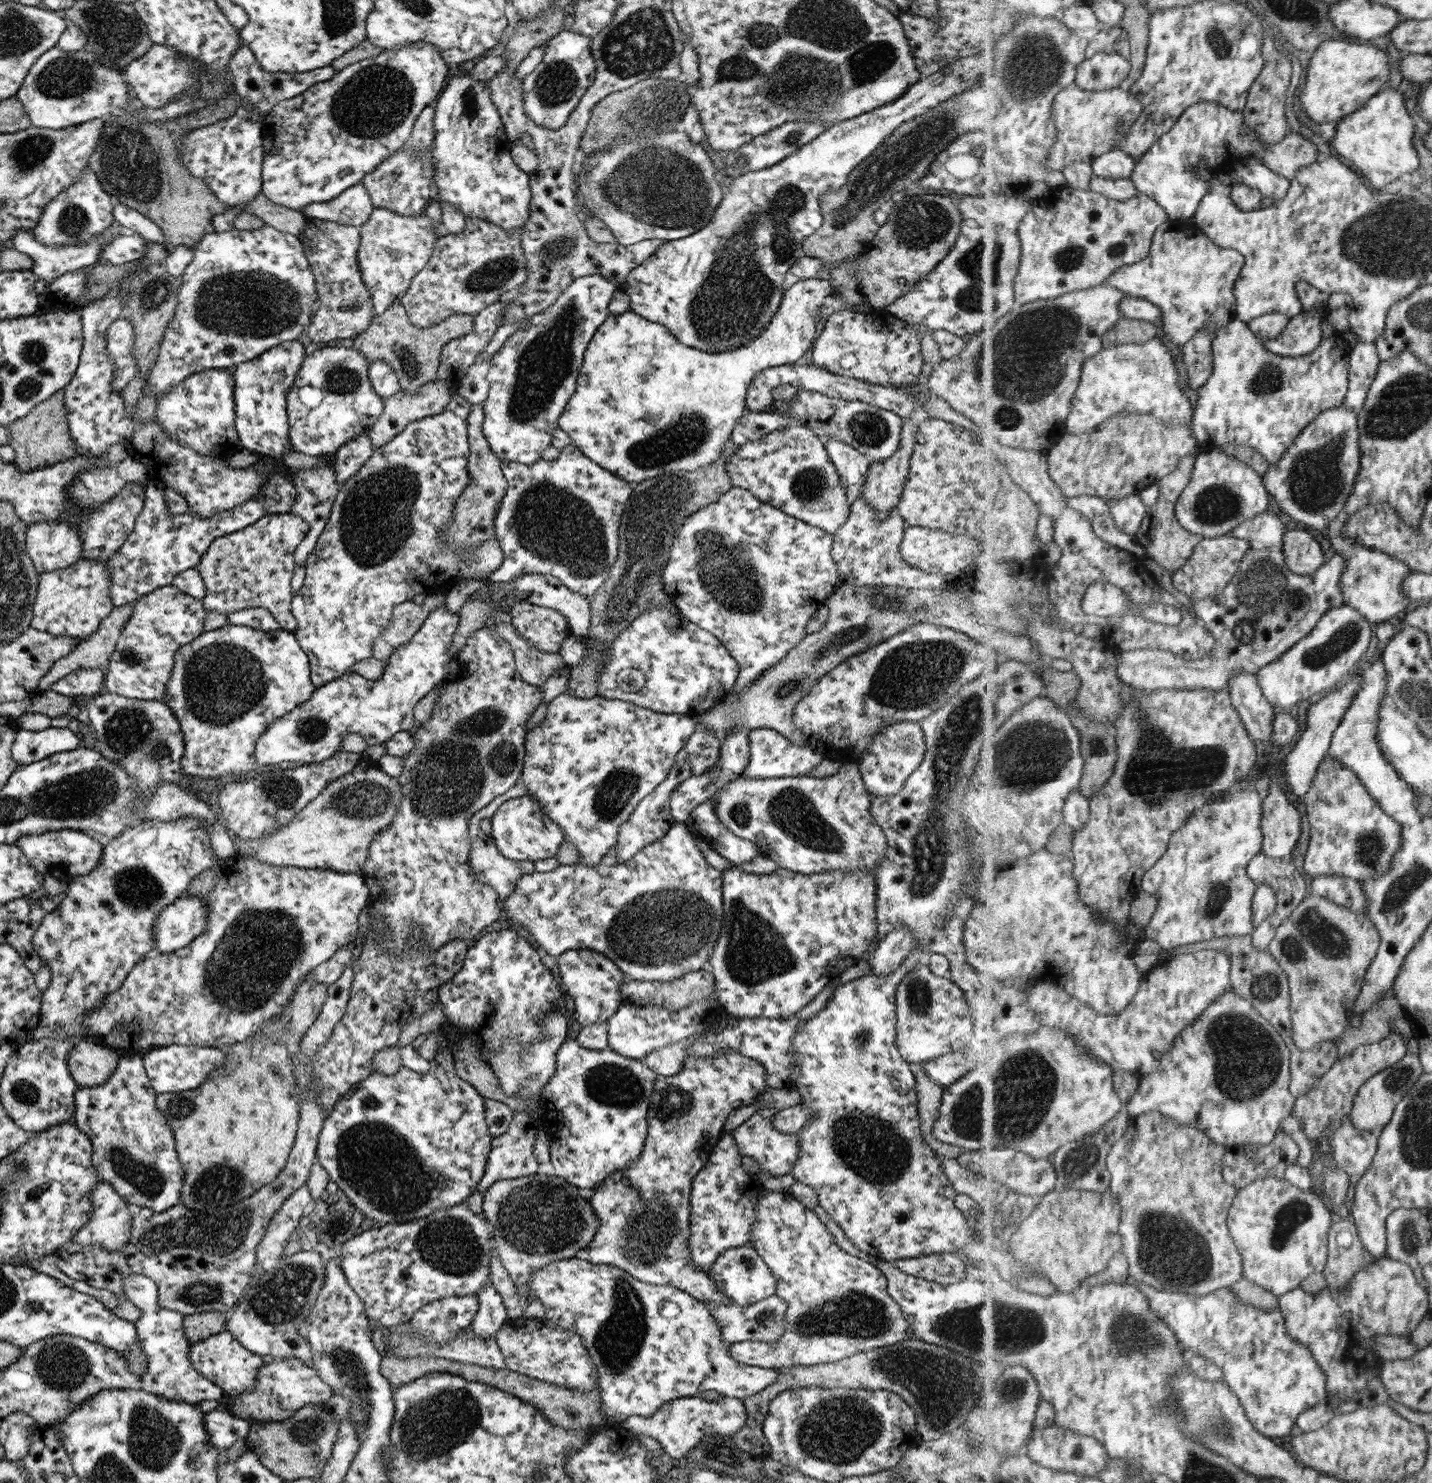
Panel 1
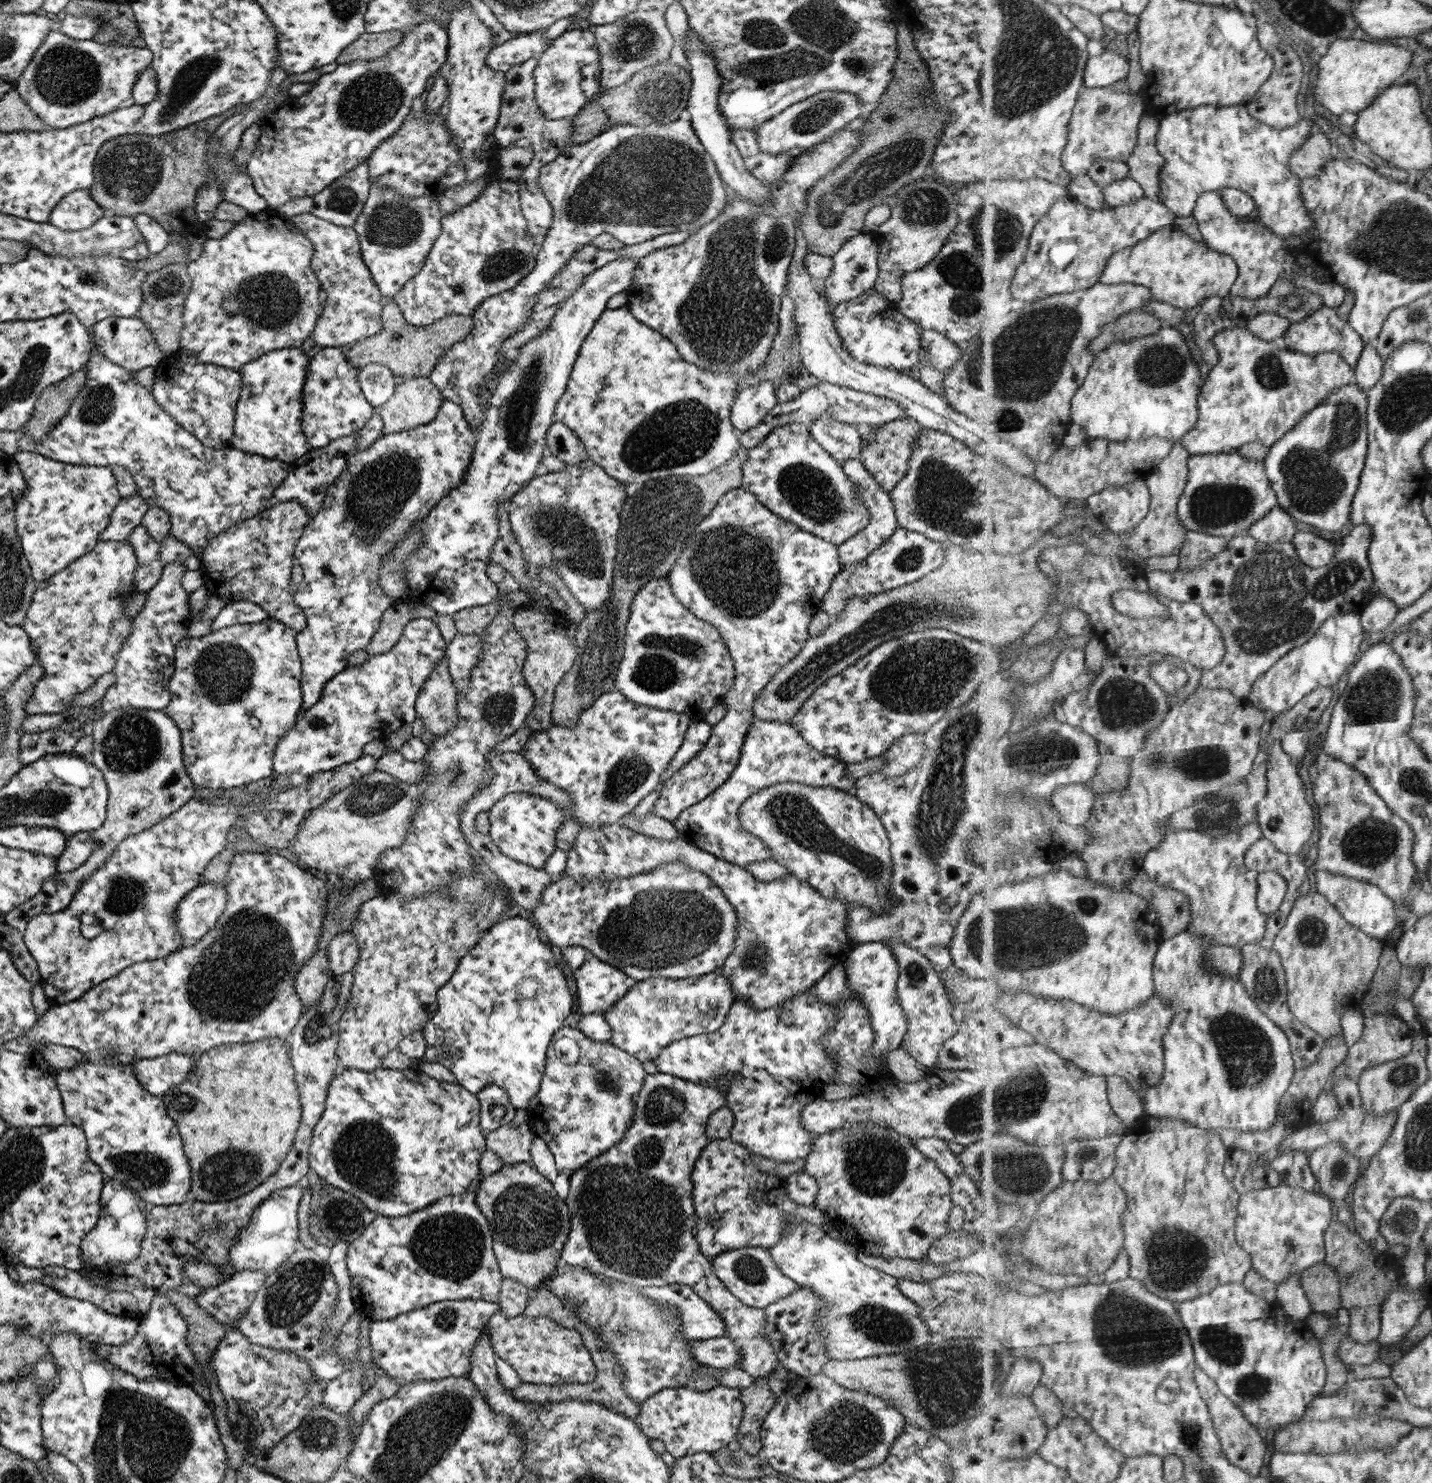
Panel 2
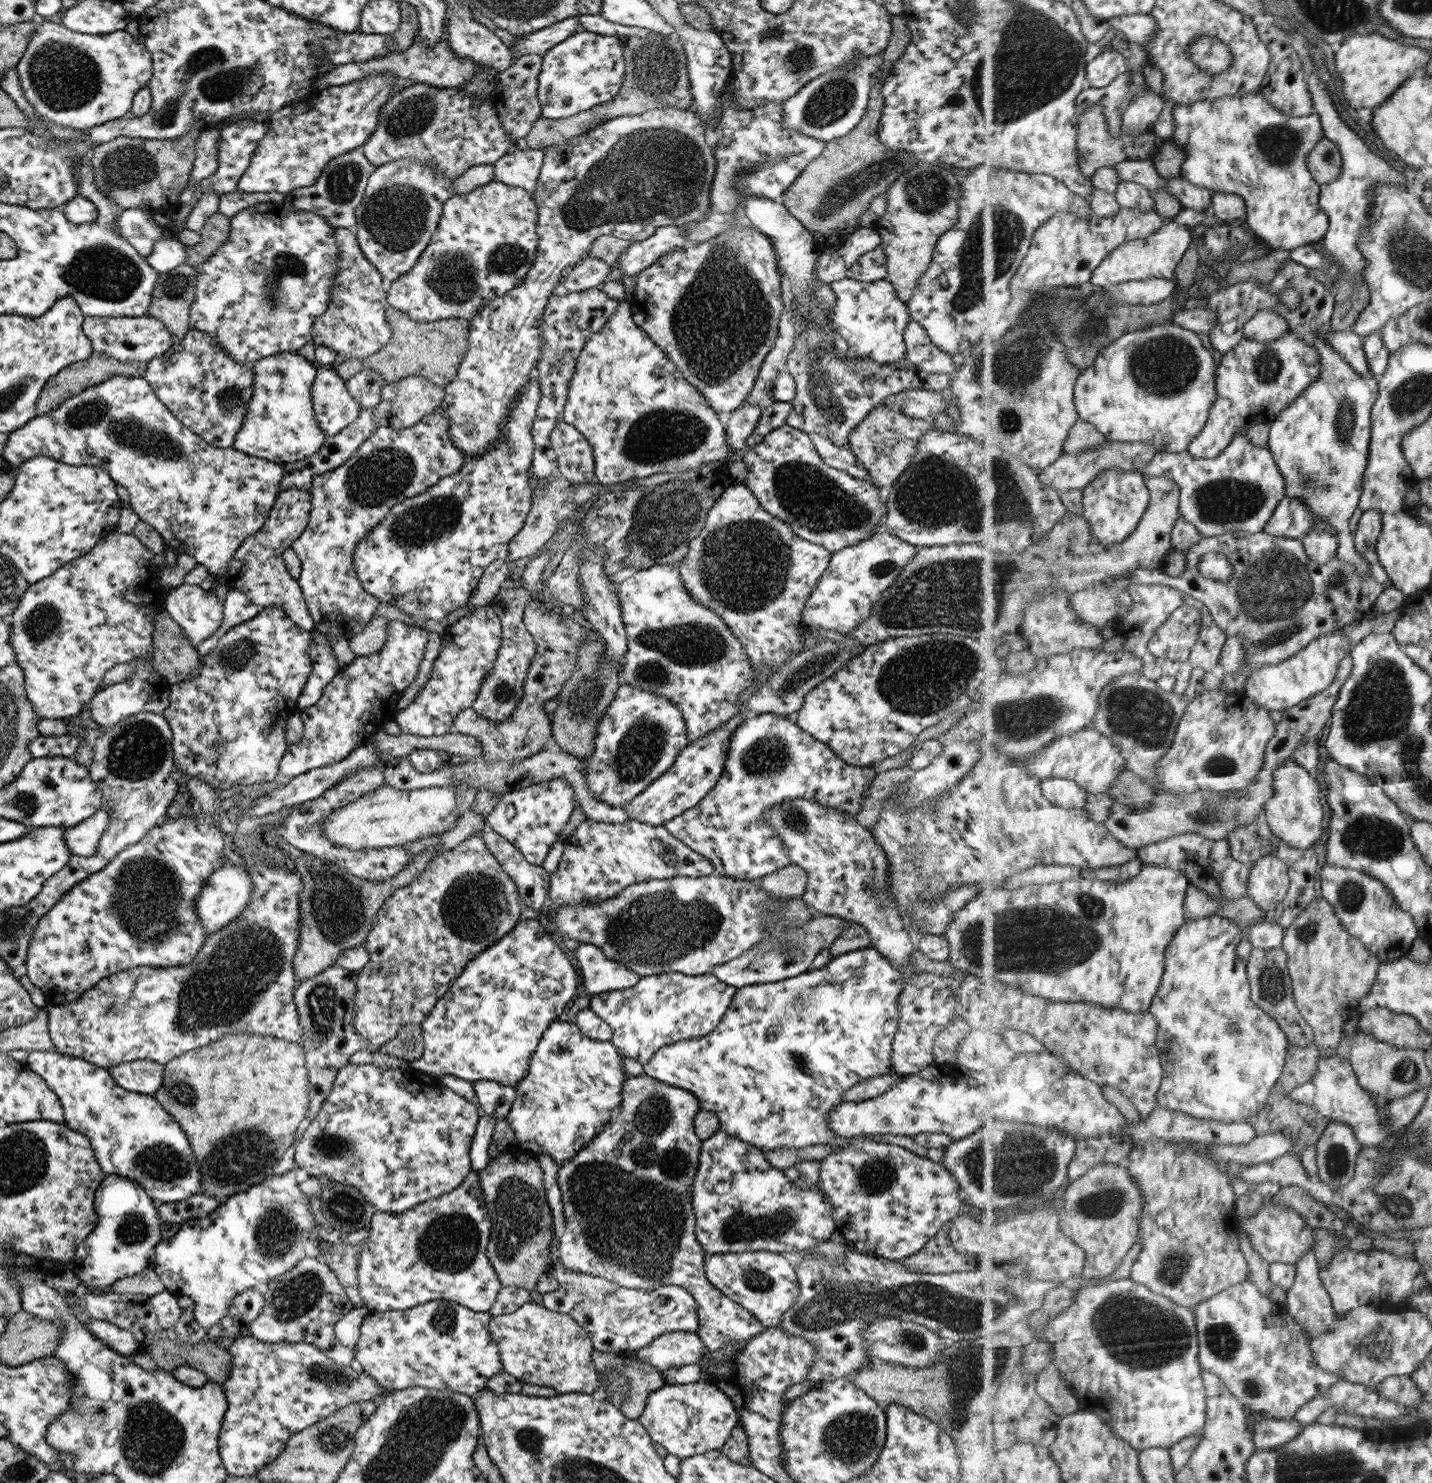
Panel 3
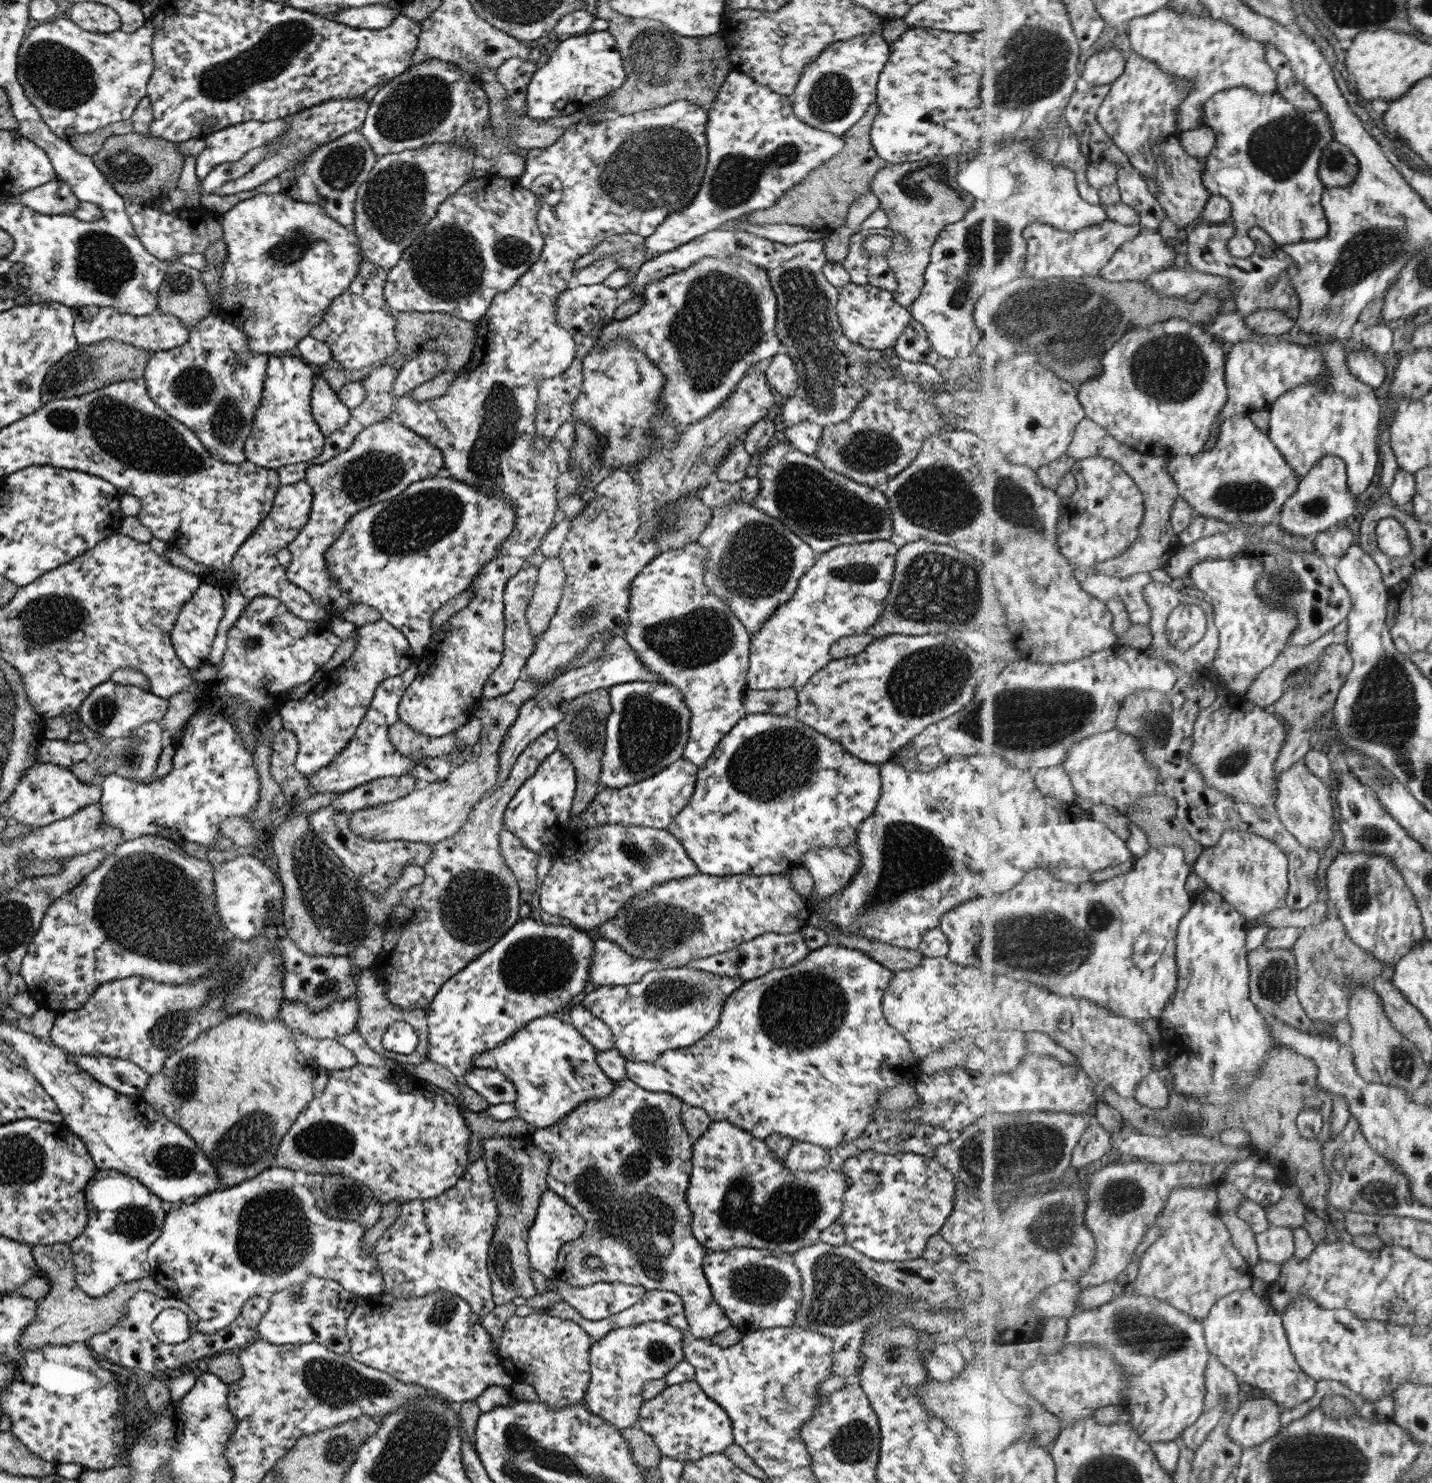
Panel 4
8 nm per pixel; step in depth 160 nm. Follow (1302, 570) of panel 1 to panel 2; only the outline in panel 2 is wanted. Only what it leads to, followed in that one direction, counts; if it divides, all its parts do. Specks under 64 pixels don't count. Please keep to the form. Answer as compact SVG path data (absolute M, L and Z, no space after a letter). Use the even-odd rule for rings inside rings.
M1298 531L1292 542L1296 546L1300 561L1310 567L1321 568L1334 560L1335 545L1331 540L1325 540L1311 532Z

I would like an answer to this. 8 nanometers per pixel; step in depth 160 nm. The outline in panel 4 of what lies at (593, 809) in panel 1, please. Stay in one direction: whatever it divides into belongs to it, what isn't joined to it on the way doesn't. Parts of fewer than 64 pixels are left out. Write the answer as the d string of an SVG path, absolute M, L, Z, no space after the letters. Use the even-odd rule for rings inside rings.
M627 682L607 688L611 712L604 728L599 781L601 788L621 788L662 772L682 757L691 713L675 687L663 682Z

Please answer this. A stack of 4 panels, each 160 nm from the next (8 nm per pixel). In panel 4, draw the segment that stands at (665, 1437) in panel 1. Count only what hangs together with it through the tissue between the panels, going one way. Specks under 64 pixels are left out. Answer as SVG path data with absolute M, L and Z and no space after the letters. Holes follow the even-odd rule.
M693 1381L666 1387L639 1407L635 1425L651 1437L661 1456L680 1461L693 1461L708 1454L722 1453L734 1442L727 1413Z

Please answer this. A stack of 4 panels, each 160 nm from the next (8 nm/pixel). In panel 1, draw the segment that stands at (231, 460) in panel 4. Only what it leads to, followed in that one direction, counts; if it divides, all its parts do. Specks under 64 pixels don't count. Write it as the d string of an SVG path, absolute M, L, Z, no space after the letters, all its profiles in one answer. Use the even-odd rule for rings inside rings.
M207 369L191 373L155 403L154 416L160 427L180 445L192 448L198 455L227 459L242 446L234 429L234 384L232 369Z

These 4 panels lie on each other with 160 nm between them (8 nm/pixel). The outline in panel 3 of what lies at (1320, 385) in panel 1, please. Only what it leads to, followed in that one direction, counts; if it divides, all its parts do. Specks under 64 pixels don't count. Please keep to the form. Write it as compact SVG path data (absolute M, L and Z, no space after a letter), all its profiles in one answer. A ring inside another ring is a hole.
M1286 335L1267 343L1244 339L1223 354L1216 374L1218 399L1211 408L1206 427L1193 439L1187 451L1197 458L1217 458L1239 432L1281 416L1321 375L1321 362L1321 352L1309 341L1295 336Z

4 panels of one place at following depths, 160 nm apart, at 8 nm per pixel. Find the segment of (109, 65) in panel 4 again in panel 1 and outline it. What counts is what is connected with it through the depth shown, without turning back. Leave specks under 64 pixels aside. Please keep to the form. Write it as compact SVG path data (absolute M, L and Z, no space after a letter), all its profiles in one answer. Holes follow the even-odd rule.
M55 44L29 67L14 97L22 104L33 127L56 131L119 111L128 104L129 91L122 74L117 69L96 63L91 52L82 48L73 52L64 51Z

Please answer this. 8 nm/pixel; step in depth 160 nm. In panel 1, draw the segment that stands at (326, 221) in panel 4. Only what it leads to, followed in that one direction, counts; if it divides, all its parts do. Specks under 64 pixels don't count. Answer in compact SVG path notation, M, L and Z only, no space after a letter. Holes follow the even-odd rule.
M269 225L253 230L231 227L204 234L193 246L193 251L193 259L180 277L175 314L163 333L149 375L144 378L141 392L151 394L155 403L169 392L170 386L180 383L191 373L212 368L232 369L276 344L297 341L316 309L318 297L314 277L297 236L279 232Z

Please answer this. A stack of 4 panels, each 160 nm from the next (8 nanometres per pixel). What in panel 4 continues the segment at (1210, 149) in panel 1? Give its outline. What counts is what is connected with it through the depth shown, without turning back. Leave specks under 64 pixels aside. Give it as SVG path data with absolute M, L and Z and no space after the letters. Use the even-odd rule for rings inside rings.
M1234 87L1219 92L1204 104L1203 110L1203 125L1210 126L1217 133L1215 148L1211 151L1211 154L1207 156L1208 161L1206 162L1206 167L1203 173L1203 182L1206 184L1206 188L1210 189L1213 195L1225 196L1229 198L1233 204L1234 212L1232 217L1234 221L1232 224L1236 228L1237 234L1230 240L1229 243L1229 250L1231 251L1231 254L1239 258L1247 258L1255 252L1256 246L1249 239L1249 234L1247 234L1253 226L1259 226L1263 228L1263 230L1266 230L1279 246L1293 243L1302 244L1305 241L1322 239L1330 231L1330 221L1324 211L1324 206L1322 205L1322 196L1326 191L1327 186L1322 181L1322 177L1319 172L1323 151L1334 141L1335 138L1329 115L1322 109L1315 112L1300 111L1299 108L1297 108L1294 104L1291 104L1290 101L1288 101L1283 95L1279 94L1279 92L1259 94L1244 87Z

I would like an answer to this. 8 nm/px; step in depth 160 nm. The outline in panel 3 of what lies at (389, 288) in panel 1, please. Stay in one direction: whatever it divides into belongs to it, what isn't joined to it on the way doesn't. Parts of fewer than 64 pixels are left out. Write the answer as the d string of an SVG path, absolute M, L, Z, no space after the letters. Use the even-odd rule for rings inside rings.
M397 159L374 167L373 172L367 177L363 198L355 207L353 221L359 250L375 271L379 272L381 280L385 278L393 284L399 276L409 272L409 268L416 264L417 257L435 232L443 203L453 194L452 181L445 175L432 171L423 161Z

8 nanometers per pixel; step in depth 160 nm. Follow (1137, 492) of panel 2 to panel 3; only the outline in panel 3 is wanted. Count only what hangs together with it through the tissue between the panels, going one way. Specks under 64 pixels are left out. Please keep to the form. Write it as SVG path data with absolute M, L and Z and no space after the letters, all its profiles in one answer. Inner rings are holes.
M1121 468L1103 471L1083 490L1084 518L1090 524L1092 536L1101 544L1111 546L1122 543L1133 535L1147 507L1150 506L1150 489L1142 471Z

